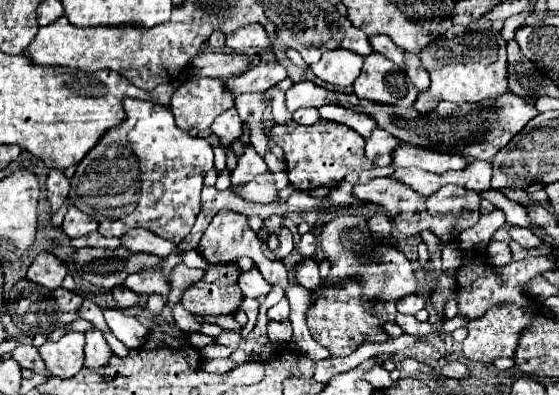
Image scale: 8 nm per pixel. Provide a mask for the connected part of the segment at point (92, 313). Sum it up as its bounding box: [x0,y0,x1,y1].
[79,298,109,332]

